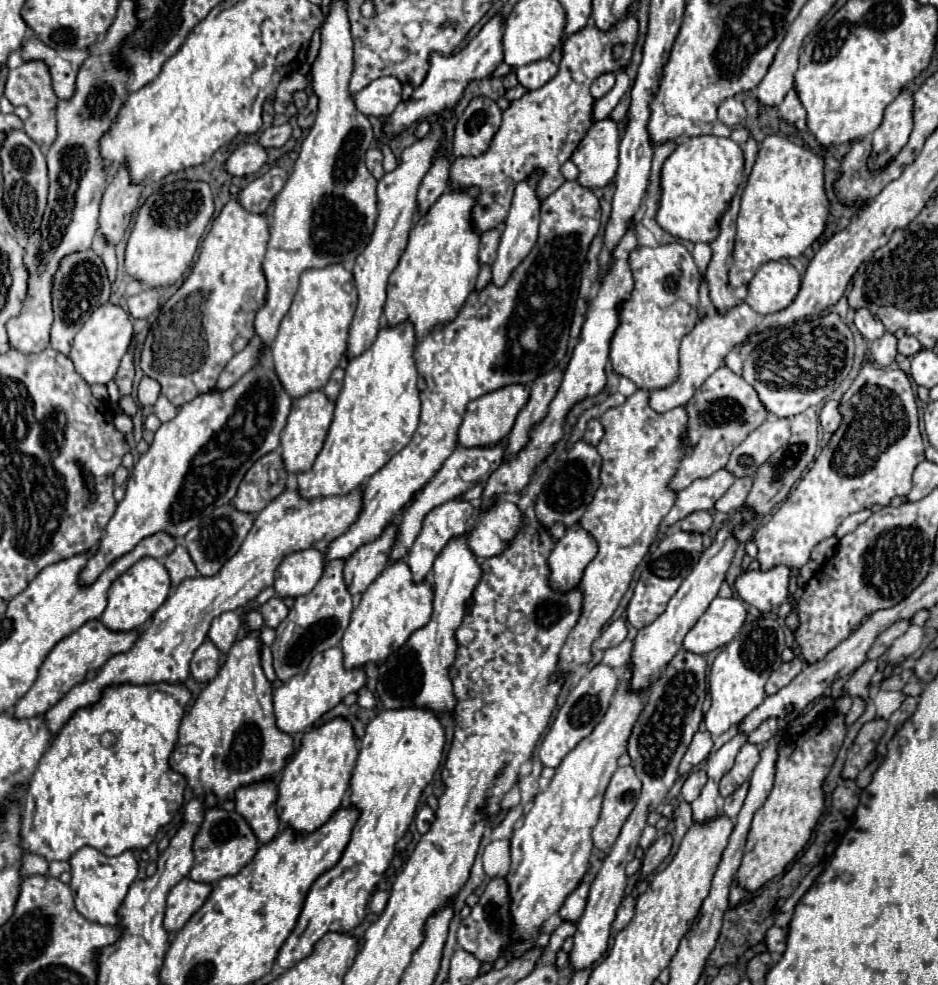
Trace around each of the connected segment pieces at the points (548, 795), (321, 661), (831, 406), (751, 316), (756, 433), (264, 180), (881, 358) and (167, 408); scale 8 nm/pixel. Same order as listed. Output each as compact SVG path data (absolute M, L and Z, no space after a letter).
M628 664L600 724L560 762L550 786L536 794L530 812L524 816L524 824L514 830L512 866L506 876L512 896L510 910L514 916L514 932L518 932L518 944L512 948L514 956L522 956L522 952L532 948L542 922L560 910L566 896L588 872L588 858L592 852L590 832L598 822L606 786L618 770L618 758L628 748L628 738L648 696L648 688L634 690L630 682L632 666Z
M328 648L326 652L320 652L314 656L310 666L302 672L284 682L274 690L273 708L276 714L276 726L286 734L298 734L306 728L312 728L316 720L320 720L322 714L338 706L344 696L350 692L358 692L366 684L364 670L344 670L342 666L342 650L340 648Z
M828 400L822 408L822 414L820 414L820 424L824 428L824 432L836 432L842 424L842 414L838 412L838 406L840 402L838 400Z
M740 304L738 308L732 308L726 316L718 316L718 312L712 312L710 316L698 320L694 330L686 334L686 338L682 340L680 372L676 382L660 390L650 390L650 408L654 412L668 412L672 408L684 406L694 396L694 392L704 384L704 380L724 364L726 354L748 338L748 334L758 326L758 320L760 316L748 304Z
M774 418L774 422L764 422L762 426L758 426L756 430L752 430L748 434L748 438L736 446L730 454L730 460L726 464L726 470L730 474L734 474L736 478L752 478L754 476L754 468L742 468L738 464L738 458L742 454L750 454L754 458L756 468L762 466L778 448L782 448L782 444L786 444L786 440L790 438L790 422L782 420L782 418Z
M270 168L264 176L252 180L242 192L240 192L240 204L254 214L264 214L274 198L278 196L278 192L284 188L288 180L288 172L284 168Z
M886 332L882 338L878 338L878 340L874 340L874 342L870 344L870 352L872 352L872 356L876 358L878 364L888 366L888 364L894 362L894 358L896 358L896 354L898 354L898 352L896 352L896 346L898 346L896 336L894 336L892 332Z
M160 396L158 402L154 404L154 414L158 416L160 422L170 422L178 414L178 410L170 404L170 400L166 396Z

